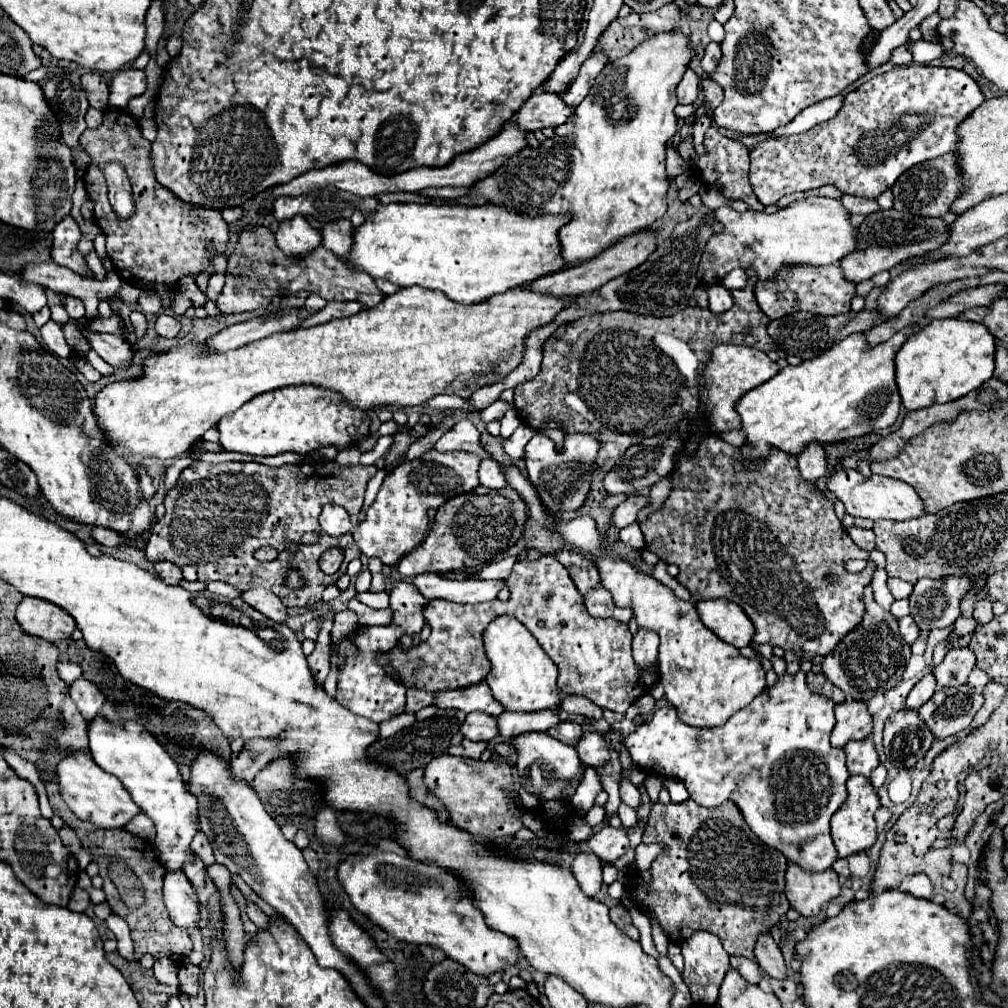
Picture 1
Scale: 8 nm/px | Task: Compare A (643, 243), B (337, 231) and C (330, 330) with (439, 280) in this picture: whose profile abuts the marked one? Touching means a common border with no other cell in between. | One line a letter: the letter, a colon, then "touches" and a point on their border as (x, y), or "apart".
A: touches (548, 274)
B: touches (352, 244)
C: touches (461, 302)

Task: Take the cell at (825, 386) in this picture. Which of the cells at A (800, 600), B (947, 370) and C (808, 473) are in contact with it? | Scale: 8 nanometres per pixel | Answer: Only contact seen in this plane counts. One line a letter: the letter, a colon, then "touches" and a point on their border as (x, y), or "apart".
A: touches (765, 458)
B: touches (894, 364)
C: touches (809, 445)

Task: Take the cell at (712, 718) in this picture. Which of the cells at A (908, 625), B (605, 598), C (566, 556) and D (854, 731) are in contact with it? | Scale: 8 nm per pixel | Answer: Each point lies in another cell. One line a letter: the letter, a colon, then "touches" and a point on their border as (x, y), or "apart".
A: apart
B: touches (614, 599)
C: touches (578, 549)
D: apart

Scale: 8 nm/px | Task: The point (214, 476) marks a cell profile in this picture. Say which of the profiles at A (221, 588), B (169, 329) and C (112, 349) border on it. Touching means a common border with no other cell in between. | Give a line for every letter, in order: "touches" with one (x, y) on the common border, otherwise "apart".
A: touches (226, 582)
B: apart
C: apart

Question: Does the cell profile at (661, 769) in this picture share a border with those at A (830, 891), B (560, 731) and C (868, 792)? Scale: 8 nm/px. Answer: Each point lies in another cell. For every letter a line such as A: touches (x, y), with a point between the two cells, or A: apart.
A: touches (807, 868)
B: apart
C: touches (834, 813)

